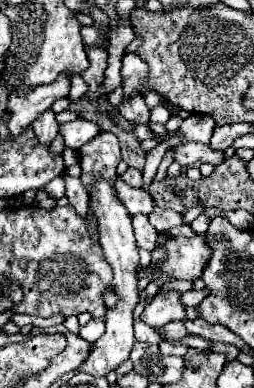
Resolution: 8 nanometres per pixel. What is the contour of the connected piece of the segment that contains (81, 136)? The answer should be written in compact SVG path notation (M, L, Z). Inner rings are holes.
M76 119L72 123L60 125L60 135L64 137L64 145L70 149L80 149L84 143L88 143L98 133L100 133L100 127L86 119Z

